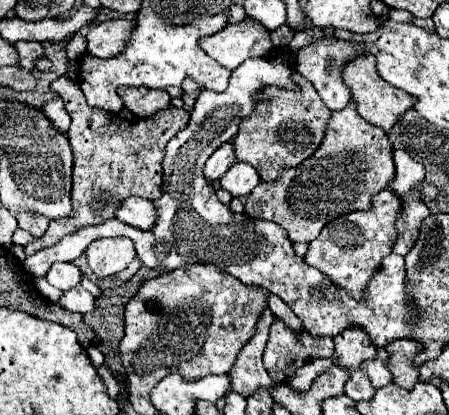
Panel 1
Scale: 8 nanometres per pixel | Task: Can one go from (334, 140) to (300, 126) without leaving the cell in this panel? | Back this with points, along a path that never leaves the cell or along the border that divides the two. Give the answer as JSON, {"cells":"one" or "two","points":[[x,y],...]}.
{"cells":"two","points":[[261,181],[273,182],[285,169],[296,168],[296,166],[299,166],[304,160],[312,156],[322,145],[325,129],[332,117],[333,111]]}

